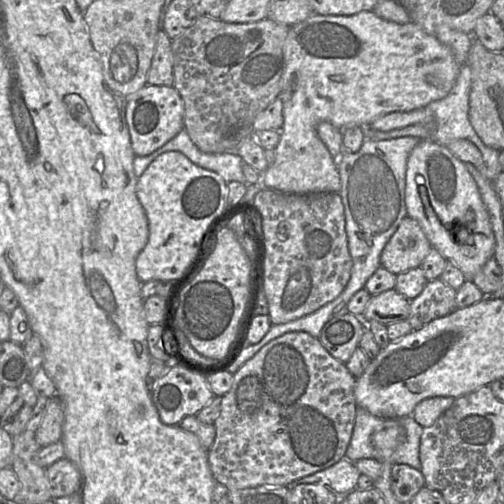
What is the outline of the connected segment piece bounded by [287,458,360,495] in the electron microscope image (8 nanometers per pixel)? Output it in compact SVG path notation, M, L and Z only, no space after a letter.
M342 458L331 467L297 479L287 487L292 489L299 484L316 483L326 485L336 495L345 495L357 487L359 476L360 472L355 464Z

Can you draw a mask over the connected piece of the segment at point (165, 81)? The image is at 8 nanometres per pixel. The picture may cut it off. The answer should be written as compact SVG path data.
M164 30L157 34L156 47L152 58L151 67L147 76L147 83L157 86L173 86L173 54L172 40Z

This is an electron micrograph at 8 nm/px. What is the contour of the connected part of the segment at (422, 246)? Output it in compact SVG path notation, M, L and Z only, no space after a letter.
M406 216L381 253L381 267L395 275L418 268L431 248L420 224Z

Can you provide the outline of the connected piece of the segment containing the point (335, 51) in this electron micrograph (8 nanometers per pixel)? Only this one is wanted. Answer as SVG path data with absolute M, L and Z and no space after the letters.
M362 11L350 16L320 15L313 13L306 20L292 25L289 28L283 47L284 68L281 77L281 90L277 97L282 100L284 123L280 132L280 140L275 147L275 160L261 175L264 188L274 189L284 193L309 194L309 193L339 193L340 176L337 168L337 159L333 158L326 145L317 134L317 126L320 122L331 123L339 130L349 126L368 127L374 120L393 112L411 112L424 108L429 103L445 98L453 89L459 74L457 64L450 48L440 43L436 36L425 33L413 22L397 24L384 20L373 11Z

